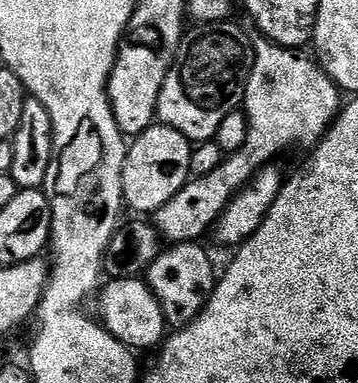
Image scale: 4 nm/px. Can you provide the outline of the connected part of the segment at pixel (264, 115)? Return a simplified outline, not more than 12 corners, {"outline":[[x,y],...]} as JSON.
{"outline":[[257,38],[236,152],[154,226],[200,243],[283,151],[315,148],[342,92],[315,58]]}

